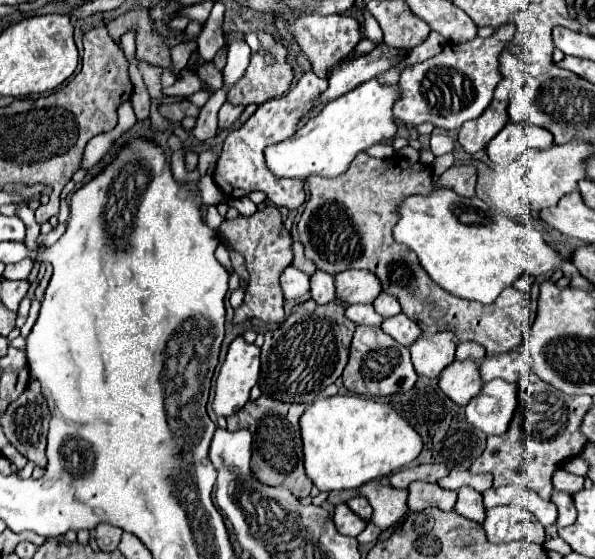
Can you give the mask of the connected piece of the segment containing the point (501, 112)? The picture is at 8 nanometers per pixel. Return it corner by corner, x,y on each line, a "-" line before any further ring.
502,78
496,86
494,98
490,102
490,106
484,110
484,114
480,118
474,118
470,122
466,122
460,132
458,132
458,142
460,146
474,154
478,150
482,150
508,122
508,90
510,90
510,80

